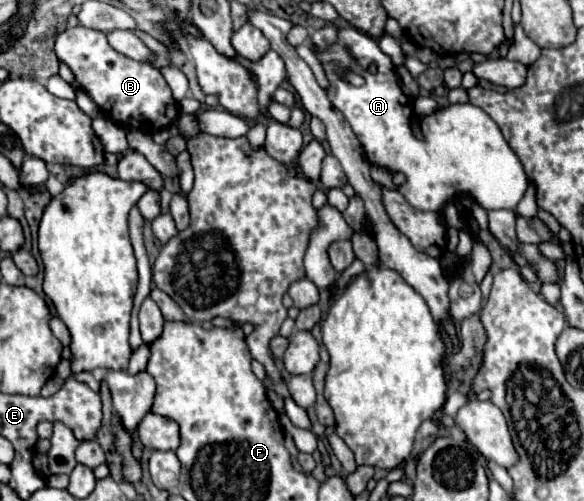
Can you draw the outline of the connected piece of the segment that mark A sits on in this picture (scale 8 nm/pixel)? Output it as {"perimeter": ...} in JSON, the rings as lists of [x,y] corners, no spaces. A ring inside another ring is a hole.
{"perimeter":[[[354,27],[340,29],[352,41],[338,39],[324,53],[316,53],[326,71],[330,87],[326,89],[332,105],[346,117],[356,133],[366,159],[372,165],[392,173],[402,173],[406,181],[398,185],[404,199],[420,211],[440,211],[456,193],[468,193],[486,209],[512,209],[520,203],[528,189],[528,177],[520,159],[504,141],[498,125],[470,103],[448,105],[424,117],[424,139],[418,141],[410,125],[410,99],[402,93],[394,61],[382,53],[374,37],[362,37]],[[348,31],[352,33],[348,35]],[[350,47],[350,53],[344,49]],[[344,73],[360,73],[366,83],[362,87],[348,85]]]}

